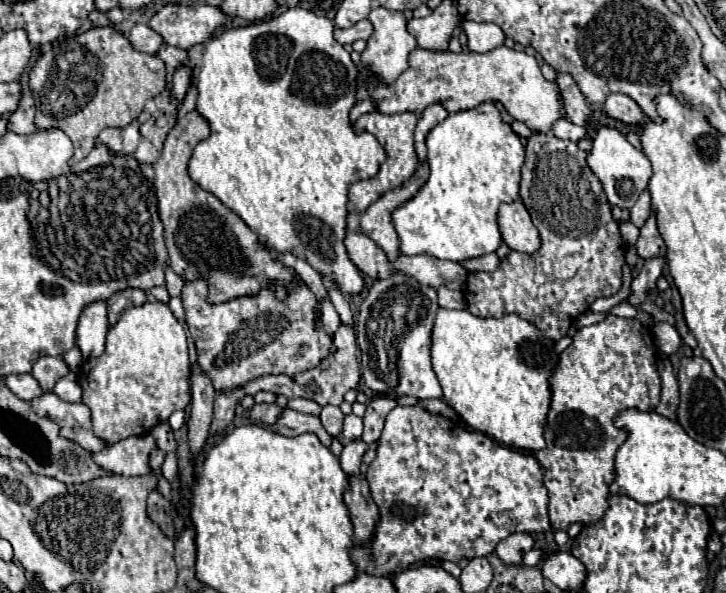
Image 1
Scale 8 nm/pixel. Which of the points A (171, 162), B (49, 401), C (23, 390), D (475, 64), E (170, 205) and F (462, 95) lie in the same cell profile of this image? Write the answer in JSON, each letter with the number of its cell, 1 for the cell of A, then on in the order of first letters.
{"A":1,"B":2,"C":3,"D":4,"E":1,"F":4}

